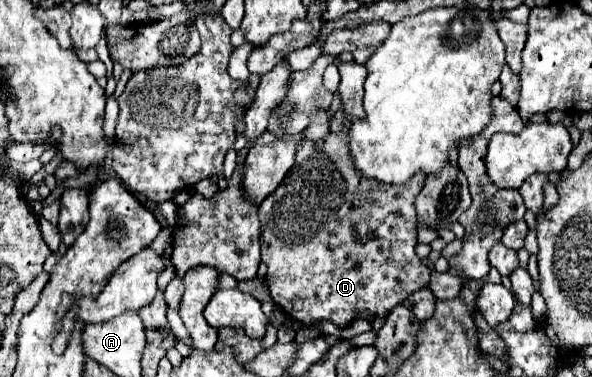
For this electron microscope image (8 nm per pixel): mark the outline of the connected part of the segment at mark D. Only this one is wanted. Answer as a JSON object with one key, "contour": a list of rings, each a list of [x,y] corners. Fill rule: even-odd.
{"contour":[[[347,120],[343,122],[341,132],[329,134],[323,140],[317,140],[317,142],[305,140],[305,142],[301,142],[299,148],[297,148],[297,160],[295,160],[293,168],[287,172],[287,176],[281,182],[281,186],[273,194],[269,194],[261,202],[261,206],[259,206],[259,220],[261,220],[261,260],[267,264],[265,284],[269,286],[273,302],[283,308],[285,316],[289,320],[297,320],[297,322],[303,322],[303,324],[311,324],[315,320],[333,320],[337,326],[343,328],[347,322],[353,320],[353,314],[357,310],[371,310],[377,316],[383,316],[389,310],[393,310],[399,302],[403,302],[407,296],[411,296],[419,288],[427,286],[429,284],[429,276],[431,276],[431,270],[415,254],[415,246],[417,246],[417,220],[415,220],[413,200],[419,194],[419,190],[423,188],[423,182],[425,182],[423,174],[417,174],[415,178],[411,178],[403,186],[387,186],[387,184],[379,184],[375,180],[361,178],[359,172],[355,172],[351,156],[349,156],[345,124],[347,124]]]}

